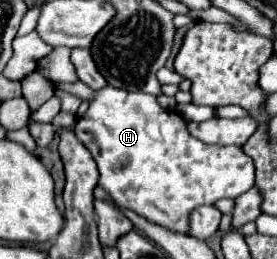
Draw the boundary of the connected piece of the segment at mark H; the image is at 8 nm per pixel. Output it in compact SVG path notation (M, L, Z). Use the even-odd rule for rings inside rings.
M83 82L75 84L53 84L59 90L71 92L81 100L91 100L89 110L85 116L77 120L77 138L85 144L91 152L93 160L99 166L99 184L115 198L117 204L123 208L131 208L133 212L161 224L165 228L173 228L181 234L189 232L189 212L203 204L213 204L219 198L225 198L227 192L235 192L235 196L247 192L253 186L253 160L239 148L239 146L217 146L205 144L193 138L187 128L185 120L175 114L167 112L157 104L157 98L145 92L125 92L121 88L105 86L103 90L93 92Z

